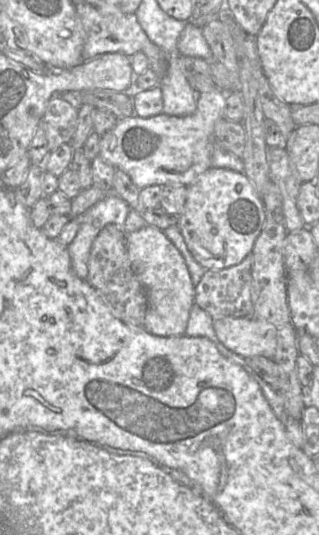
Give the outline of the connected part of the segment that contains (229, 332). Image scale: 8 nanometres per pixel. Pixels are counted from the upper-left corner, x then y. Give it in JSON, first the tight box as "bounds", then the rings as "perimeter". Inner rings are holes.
{"bounds":[212,318,277,358],"perimeter":[[[212,318],[215,334],[231,352],[242,358],[272,358],[277,346],[277,330],[259,318]]]}

